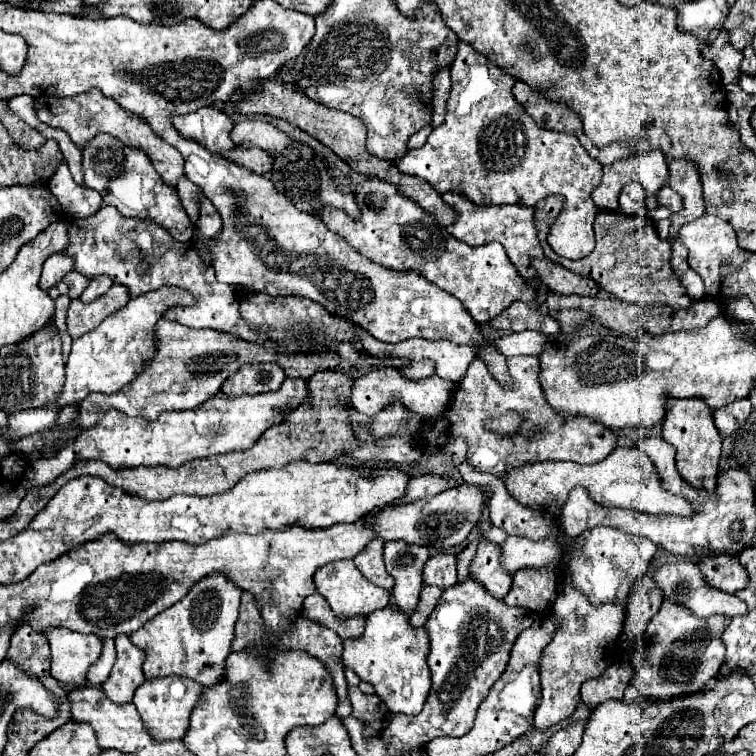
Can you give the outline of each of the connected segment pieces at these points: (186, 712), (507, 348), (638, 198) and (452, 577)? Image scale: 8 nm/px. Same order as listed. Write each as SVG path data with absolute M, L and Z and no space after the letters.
M179 676L147 680L137 688L133 704L141 720L145 720L145 728L149 728L149 736L153 736L153 740L181 740L189 728L189 716L201 698L201 690L203 688L197 682Z
M525 330L525 332L509 334L509 336L493 340L493 342L501 350L501 354L505 354L509 358L509 356L519 356L519 354L535 354L535 356L539 356L541 348L545 346L545 340L547 340L545 334Z
M631 182L627 184L623 190L621 190L621 196L619 196L619 202L621 202L621 212L627 214L627 216L635 216L635 214L641 214L641 212L647 212L645 208L645 188L641 188L641 184L637 182Z
M439 554L429 558L423 570L423 582L427 586L439 586L443 590L457 584L457 556Z

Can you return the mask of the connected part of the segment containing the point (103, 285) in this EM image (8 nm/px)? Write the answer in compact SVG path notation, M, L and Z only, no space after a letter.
M97 276L89 282L89 286L85 288L85 292L81 294L81 302L93 302L97 300L101 294L105 294L109 288L113 286L113 280L109 280L109 276Z

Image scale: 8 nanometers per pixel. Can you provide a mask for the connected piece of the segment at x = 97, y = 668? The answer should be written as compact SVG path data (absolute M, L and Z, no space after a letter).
M105 638L105 640L103 640L103 654L99 656L97 664L93 664L93 666L89 668L87 680L89 680L91 684L95 684L95 686L101 686L103 680L109 678L113 664L115 664L115 644L113 644L111 638Z

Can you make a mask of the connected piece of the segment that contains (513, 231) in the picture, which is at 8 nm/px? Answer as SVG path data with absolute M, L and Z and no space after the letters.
M445 192L443 200L455 210L455 224L447 230L461 242L467 242L469 246L479 246L485 242L503 242L507 244L507 256L517 268L517 272L523 278L535 278L535 268L529 264L535 254L543 254L543 248L537 240L537 230L533 228L533 214L535 210L523 204L515 206L495 206L485 204L485 208L477 208L471 200L465 200L465 196L457 196L457 192Z

